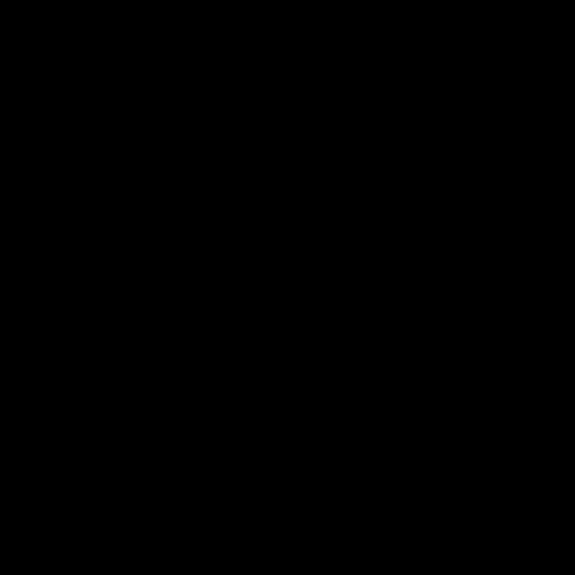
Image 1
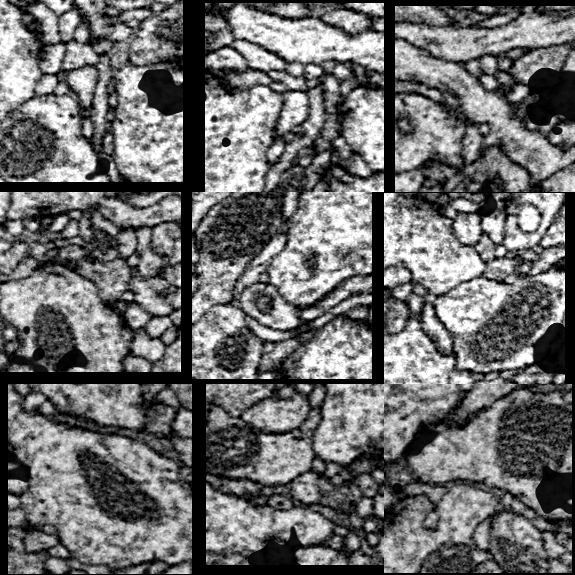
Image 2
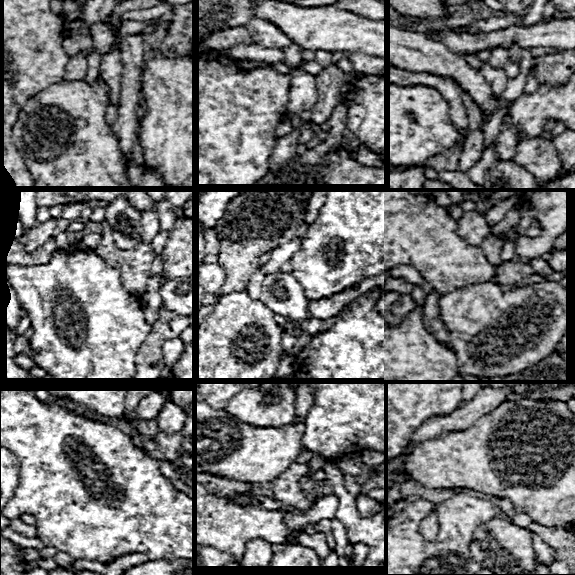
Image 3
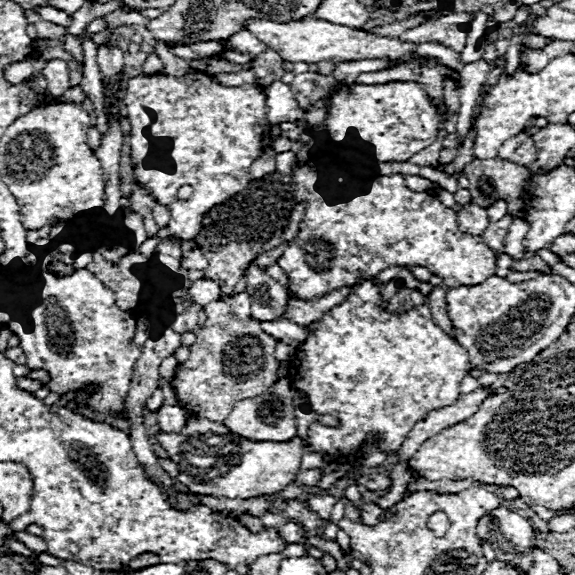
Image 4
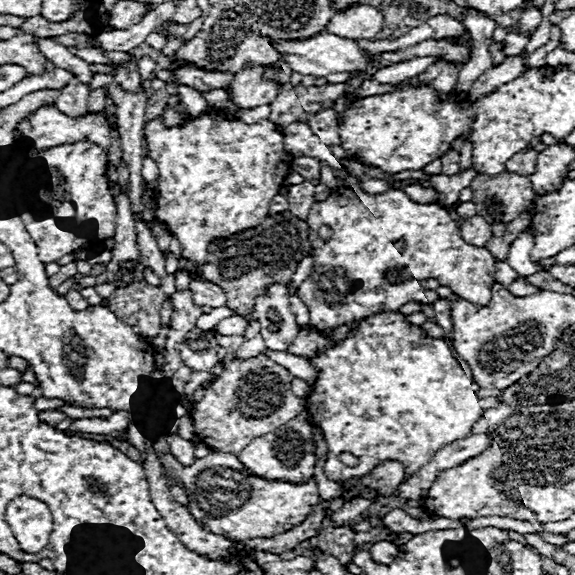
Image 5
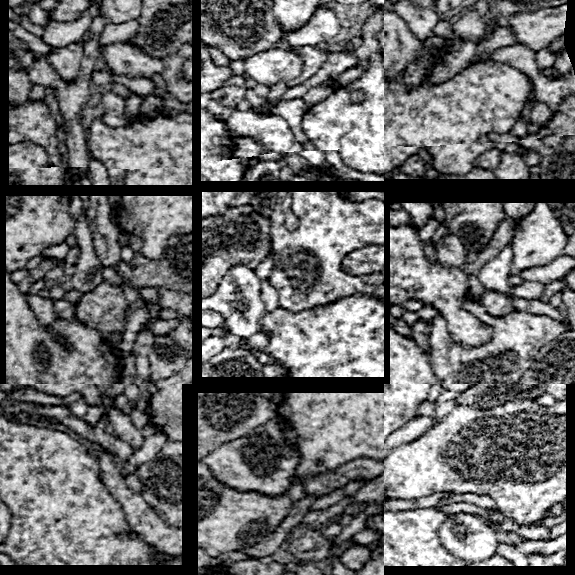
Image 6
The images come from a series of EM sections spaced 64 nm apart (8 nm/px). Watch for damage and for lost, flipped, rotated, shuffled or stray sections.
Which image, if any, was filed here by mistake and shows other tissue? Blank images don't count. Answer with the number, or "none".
none

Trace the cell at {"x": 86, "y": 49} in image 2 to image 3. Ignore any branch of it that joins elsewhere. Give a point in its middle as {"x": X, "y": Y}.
{"x": 105, "y": 40}

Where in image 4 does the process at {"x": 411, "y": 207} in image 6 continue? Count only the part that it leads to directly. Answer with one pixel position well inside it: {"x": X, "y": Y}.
{"x": 466, "y": 155}

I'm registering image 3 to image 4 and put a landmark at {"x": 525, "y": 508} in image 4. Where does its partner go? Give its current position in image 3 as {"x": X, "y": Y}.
{"x": 519, "y": 517}

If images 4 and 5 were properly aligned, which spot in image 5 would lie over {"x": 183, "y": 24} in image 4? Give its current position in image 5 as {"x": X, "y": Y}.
{"x": 203, "y": 60}

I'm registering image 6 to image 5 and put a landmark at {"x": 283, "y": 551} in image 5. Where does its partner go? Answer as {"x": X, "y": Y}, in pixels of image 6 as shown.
{"x": 257, "y": 557}

